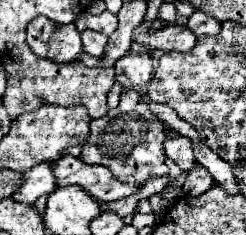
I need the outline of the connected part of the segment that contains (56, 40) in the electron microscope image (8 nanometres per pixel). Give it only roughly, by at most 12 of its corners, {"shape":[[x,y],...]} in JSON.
{"shape":[[37,16],[27,26],[35,56],[57,64],[83,54],[75,24]]}

